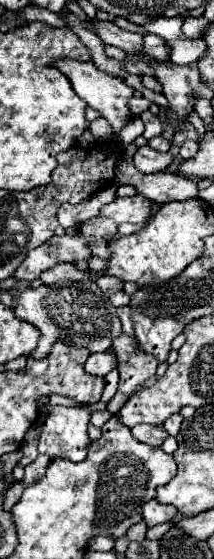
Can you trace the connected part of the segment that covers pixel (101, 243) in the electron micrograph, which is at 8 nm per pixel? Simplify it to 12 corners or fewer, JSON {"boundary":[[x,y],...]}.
{"boundary":[[110,219],[84,223],[92,255],[108,259],[106,245],[118,235]]}

